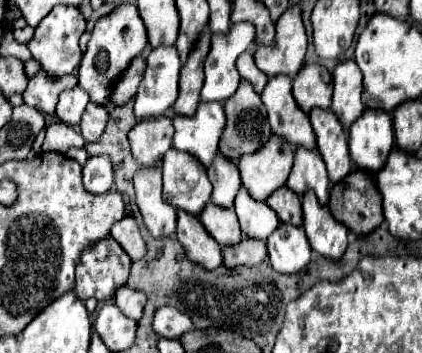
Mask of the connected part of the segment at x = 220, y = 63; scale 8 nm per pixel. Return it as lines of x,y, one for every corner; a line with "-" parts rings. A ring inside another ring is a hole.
249,21
231,25
231,29
227,33
211,35
211,51
205,61
205,85
201,89
201,99
205,103
207,101
227,101
227,97
231,97
235,93
235,89
239,85
239,71
235,67
235,61
245,49
249,49
253,39
255,39
255,25
251,25

